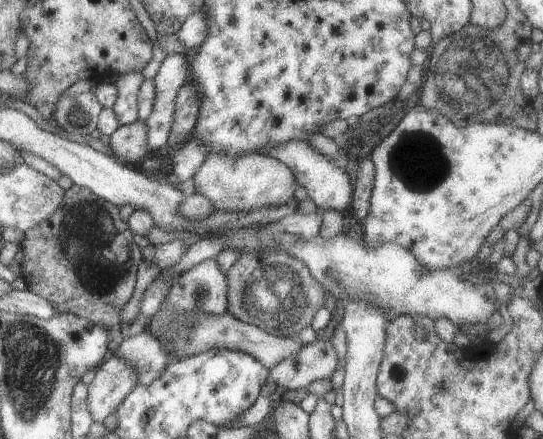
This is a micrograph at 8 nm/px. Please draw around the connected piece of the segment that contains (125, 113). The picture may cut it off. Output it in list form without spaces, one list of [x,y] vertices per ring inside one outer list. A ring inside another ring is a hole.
[[[140,72],[119,75],[115,87],[117,97],[111,106],[118,126],[129,125],[137,119],[137,92],[143,77]]]

